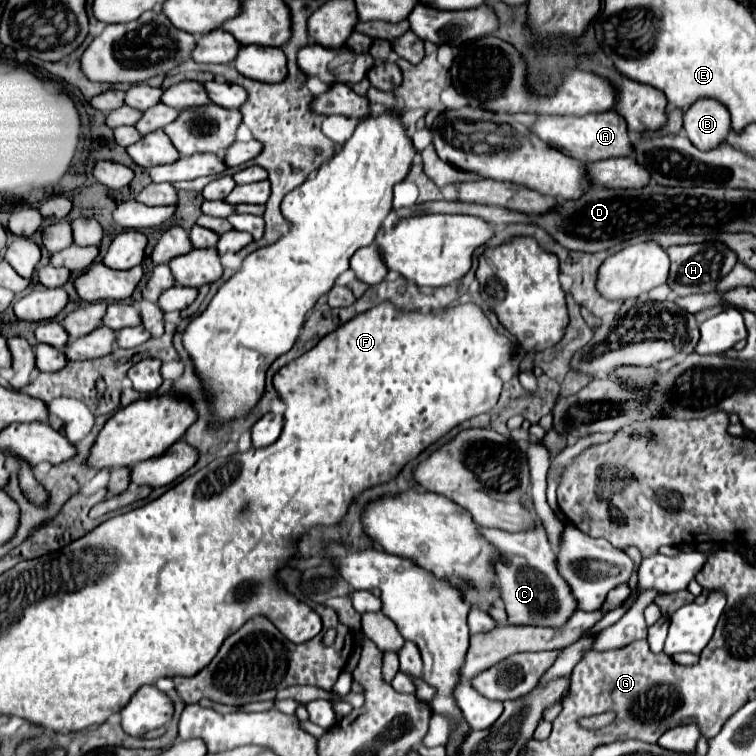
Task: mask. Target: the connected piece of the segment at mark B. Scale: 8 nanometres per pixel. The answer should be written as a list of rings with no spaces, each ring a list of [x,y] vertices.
[[[700,99],[684,113],[684,133],[700,151],[716,149],[730,133],[730,113],[718,101]]]

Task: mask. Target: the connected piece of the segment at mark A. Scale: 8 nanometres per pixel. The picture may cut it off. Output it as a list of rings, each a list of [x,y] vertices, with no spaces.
[[[616,111],[606,113],[592,113],[584,117],[550,117],[550,115],[538,115],[536,123],[532,125],[532,131],[546,141],[550,147],[556,147],[558,151],[564,151],[568,157],[576,157],[584,163],[596,163],[608,157],[630,157],[634,151],[634,145],[628,137],[628,127],[622,115]]]

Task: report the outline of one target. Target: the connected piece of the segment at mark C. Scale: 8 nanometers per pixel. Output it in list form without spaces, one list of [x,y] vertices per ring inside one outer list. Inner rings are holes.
[[[540,521],[536,527],[522,533],[506,533],[500,529],[480,529],[482,535],[508,559],[508,565],[498,563],[498,585],[502,601],[512,625],[540,625],[540,627],[562,627],[578,609],[578,601],[570,585],[560,577],[556,567],[556,553],[546,539],[546,531]]]

